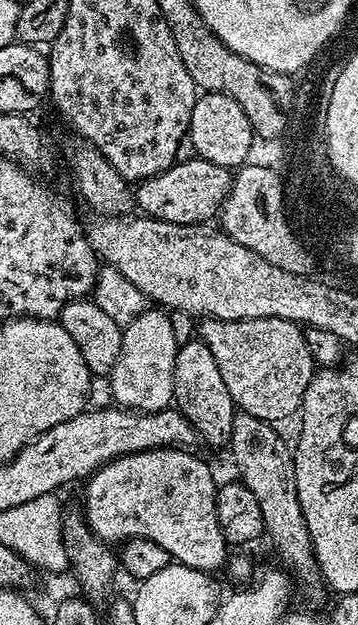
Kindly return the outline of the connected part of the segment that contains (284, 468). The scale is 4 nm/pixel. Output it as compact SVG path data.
M237 412L232 428L232 443L230 452L232 452L232 461L236 464L238 480L240 484L245 485L258 499L258 508L262 510L262 523L267 540L272 540L272 545L276 548L276 553L280 556L279 564L290 574L291 580L295 582L300 589L312 601L320 601L326 594L326 586L320 575L320 568L316 562L316 556L312 550L312 540L310 531L306 527L306 519L302 515L302 507L298 503L298 483L294 479L294 459L293 450L286 442L280 438L280 433L275 424L258 419L249 413Z

